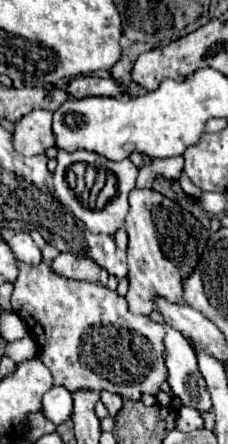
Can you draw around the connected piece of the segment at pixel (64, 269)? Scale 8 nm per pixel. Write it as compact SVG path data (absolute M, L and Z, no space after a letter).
M59 253L53 259L51 267L53 267L55 273L61 273L63 277L89 281L89 283L99 281L99 273L101 273L101 267L97 265L95 259L91 259L91 257L77 257L77 255L71 255L71 253Z

